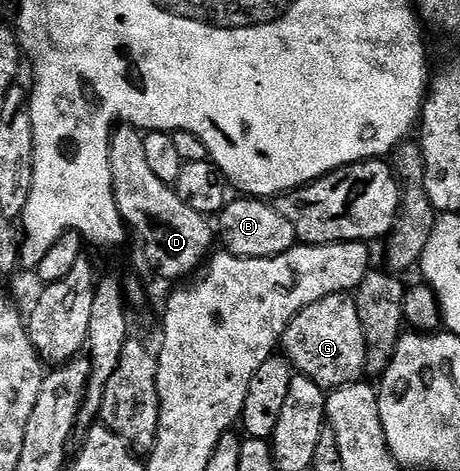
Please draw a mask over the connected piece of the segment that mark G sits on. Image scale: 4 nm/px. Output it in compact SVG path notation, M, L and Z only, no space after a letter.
M348 293L331 295L302 309L284 330L282 355L299 374L313 379L325 392L361 382L365 378L366 339L362 337L355 298Z

